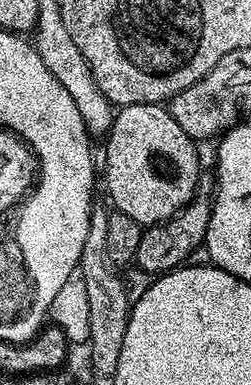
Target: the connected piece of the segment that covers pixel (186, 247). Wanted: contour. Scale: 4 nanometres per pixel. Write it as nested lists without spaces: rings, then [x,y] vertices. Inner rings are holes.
[[[203,172],[198,178],[198,190],[194,192],[194,198],[182,208],[182,211],[162,222],[161,225],[151,225],[143,228],[140,235],[140,247],[136,247],[136,255],[133,264],[143,273],[161,275],[177,269],[189,262],[190,256],[206,244],[206,232],[208,231],[208,219],[212,215],[214,206],[214,186],[216,177],[213,172]]]

